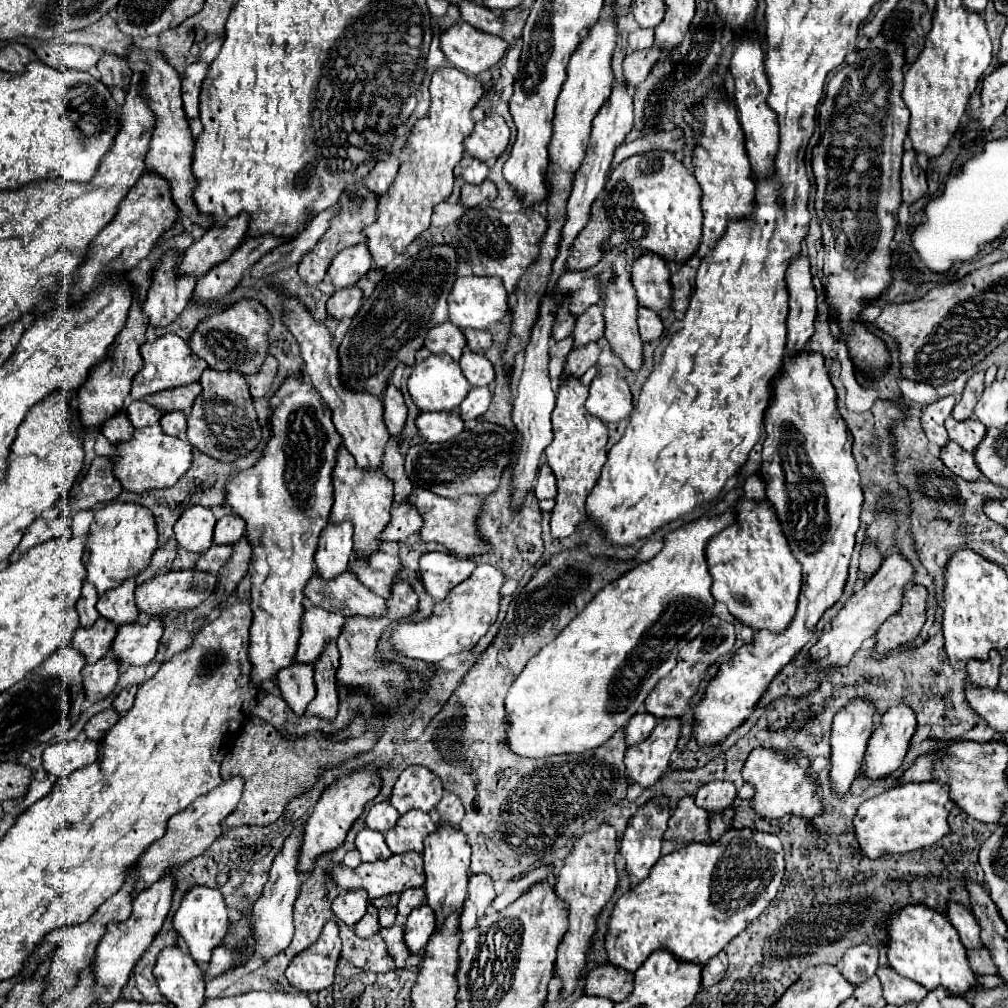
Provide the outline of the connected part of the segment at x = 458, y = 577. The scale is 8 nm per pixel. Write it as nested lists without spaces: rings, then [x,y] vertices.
[[[425,553],[419,561],[419,571],[427,593],[435,601],[443,601],[451,587],[463,583],[475,569],[475,561],[455,553]]]

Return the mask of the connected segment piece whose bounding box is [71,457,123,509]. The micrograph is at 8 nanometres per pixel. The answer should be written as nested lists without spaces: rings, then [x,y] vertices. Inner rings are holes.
[[[95,457],[89,473],[79,485],[77,501],[71,505],[71,509],[87,509],[87,507],[95,507],[97,503],[115,499],[123,487],[115,479],[113,469],[115,463],[111,457]]]

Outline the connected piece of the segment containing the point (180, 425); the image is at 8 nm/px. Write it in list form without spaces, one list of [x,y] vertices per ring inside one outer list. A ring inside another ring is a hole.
[[[169,411],[163,413],[159,425],[163,427],[163,431],[171,437],[177,437],[181,431],[187,429],[187,415],[183,411]]]

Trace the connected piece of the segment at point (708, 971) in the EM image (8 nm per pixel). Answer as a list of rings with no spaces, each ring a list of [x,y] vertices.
[[[721,951],[719,955],[715,955],[715,959],[709,959],[703,965],[703,981],[701,981],[701,985],[711,987],[711,985],[719,983],[723,979],[725,971],[727,971],[727,955],[725,955],[725,951]]]

